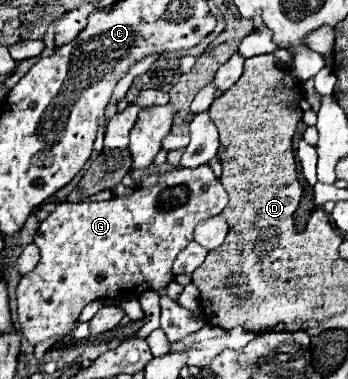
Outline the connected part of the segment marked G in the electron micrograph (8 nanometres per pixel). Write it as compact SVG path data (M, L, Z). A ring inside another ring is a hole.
M198 166L198 168L176 168L162 174L146 176L130 196L114 196L106 202L62 202L46 216L46 220L40 222L34 244L40 248L40 262L36 268L22 276L16 288L16 302L18 302L18 322L20 332L30 344L38 344L50 338L62 340L74 326L76 318L80 316L82 308L90 300L128 300L138 298L146 290L160 292L160 328L164 330L166 338L170 342L176 342L196 330L200 330L206 322L204 320L192 320L190 312L182 308L176 300L170 300L162 288L174 280L172 276L172 260L176 254L188 246L192 240L194 228L212 218L218 216L224 206L228 204L228 194L220 180L214 176L212 168Z

